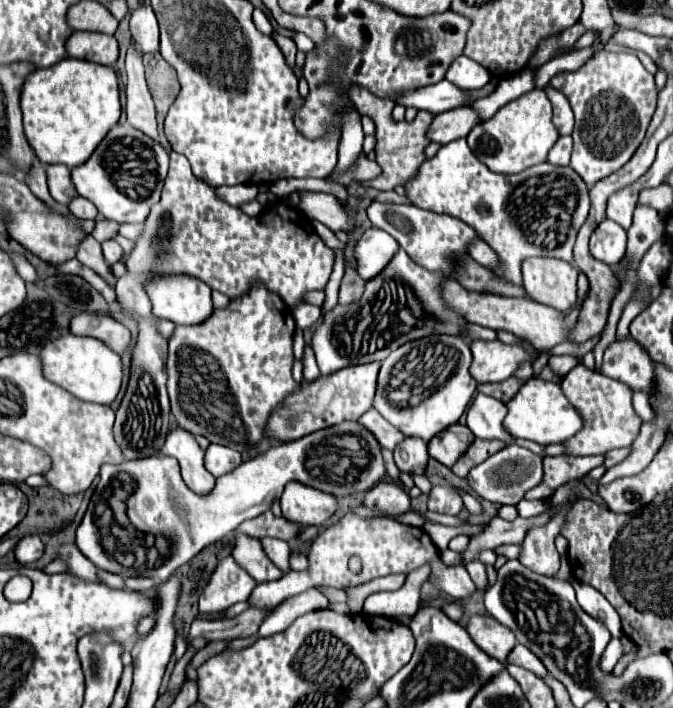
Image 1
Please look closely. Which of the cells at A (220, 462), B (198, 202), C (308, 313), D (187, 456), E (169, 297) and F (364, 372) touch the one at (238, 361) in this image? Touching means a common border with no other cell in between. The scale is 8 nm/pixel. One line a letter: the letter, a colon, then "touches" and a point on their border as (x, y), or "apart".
A: touches (227, 446)
B: touches (268, 289)
C: touches (293, 318)
D: touches (184, 429)
E: touches (198, 322)
F: touches (277, 408)

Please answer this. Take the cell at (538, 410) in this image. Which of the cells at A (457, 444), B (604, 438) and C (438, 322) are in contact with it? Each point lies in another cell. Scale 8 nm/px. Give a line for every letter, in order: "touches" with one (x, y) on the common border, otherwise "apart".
A: apart
B: touches (575, 410)
C: apart

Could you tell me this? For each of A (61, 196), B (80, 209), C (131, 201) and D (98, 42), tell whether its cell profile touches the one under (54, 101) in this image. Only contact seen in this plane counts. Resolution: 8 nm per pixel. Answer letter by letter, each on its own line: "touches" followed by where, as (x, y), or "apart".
A: touches (59, 163)
B: apart
C: touches (95, 147)
D: touches (90, 61)

